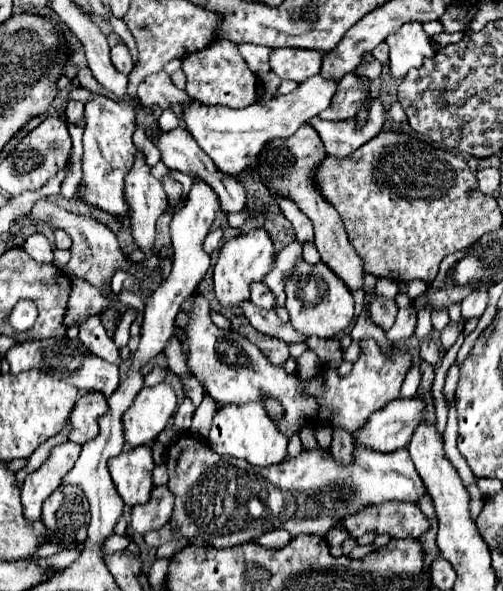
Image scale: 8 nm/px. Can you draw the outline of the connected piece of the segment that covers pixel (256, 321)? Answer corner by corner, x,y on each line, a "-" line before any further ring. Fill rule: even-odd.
243,301
241,311
249,319
249,323
263,335
277,337
277,339
281,339
285,343
305,343
305,339
307,339
307,337
303,337
303,333
295,331
291,327
291,323
283,323
273,309
269,309
269,311
259,309
251,301

